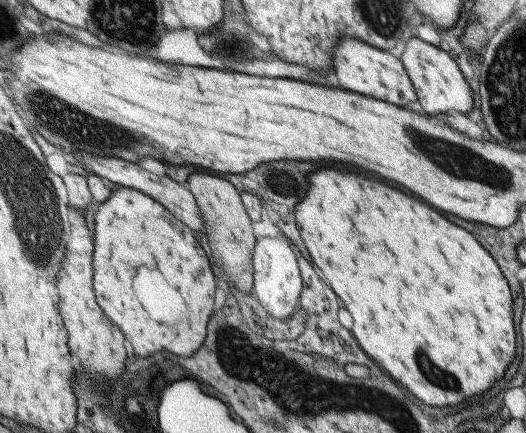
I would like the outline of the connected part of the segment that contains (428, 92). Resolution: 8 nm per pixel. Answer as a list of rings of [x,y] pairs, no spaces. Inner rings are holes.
[[[416,37],[406,41],[405,49],[398,57],[405,67],[408,78],[414,78],[414,86],[418,88],[418,102],[424,108],[424,112],[428,112],[428,114],[446,112],[446,110],[468,112],[472,108],[472,92],[447,51]]]

